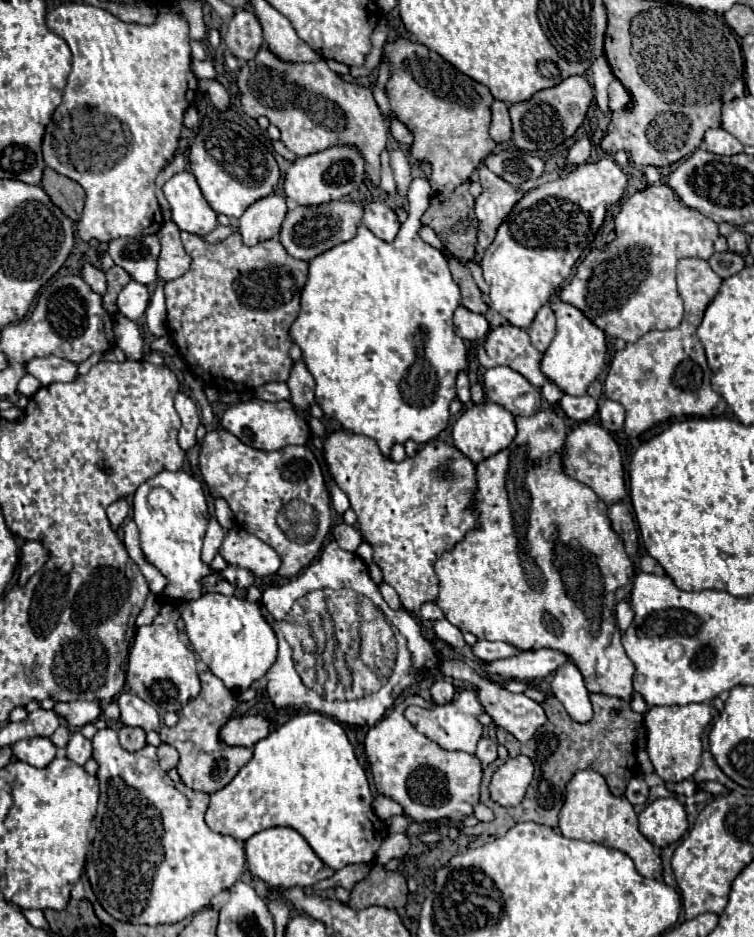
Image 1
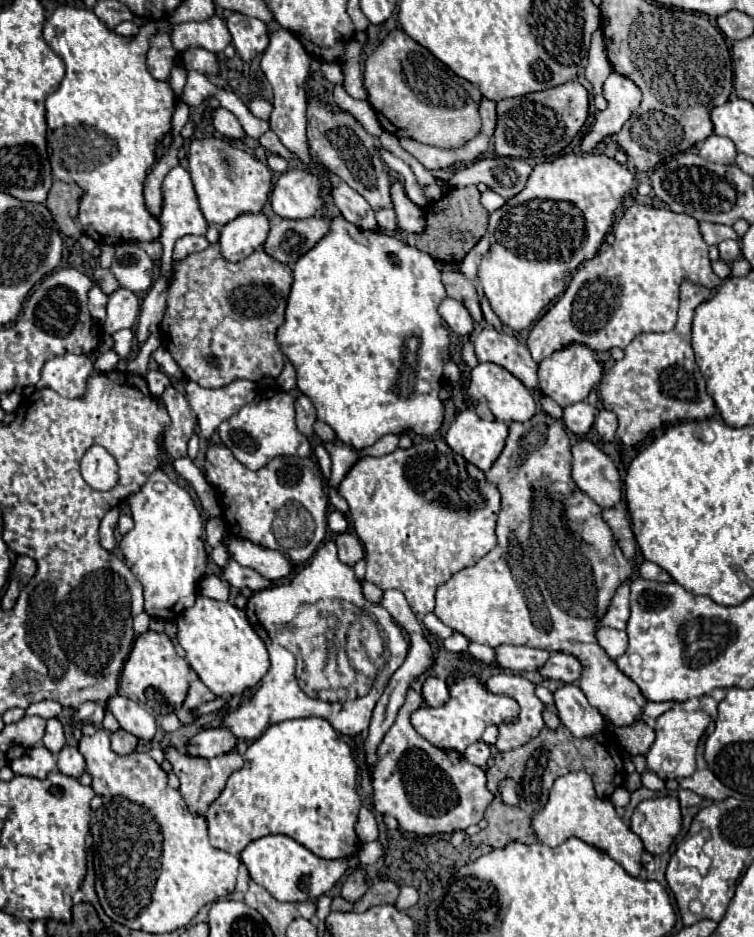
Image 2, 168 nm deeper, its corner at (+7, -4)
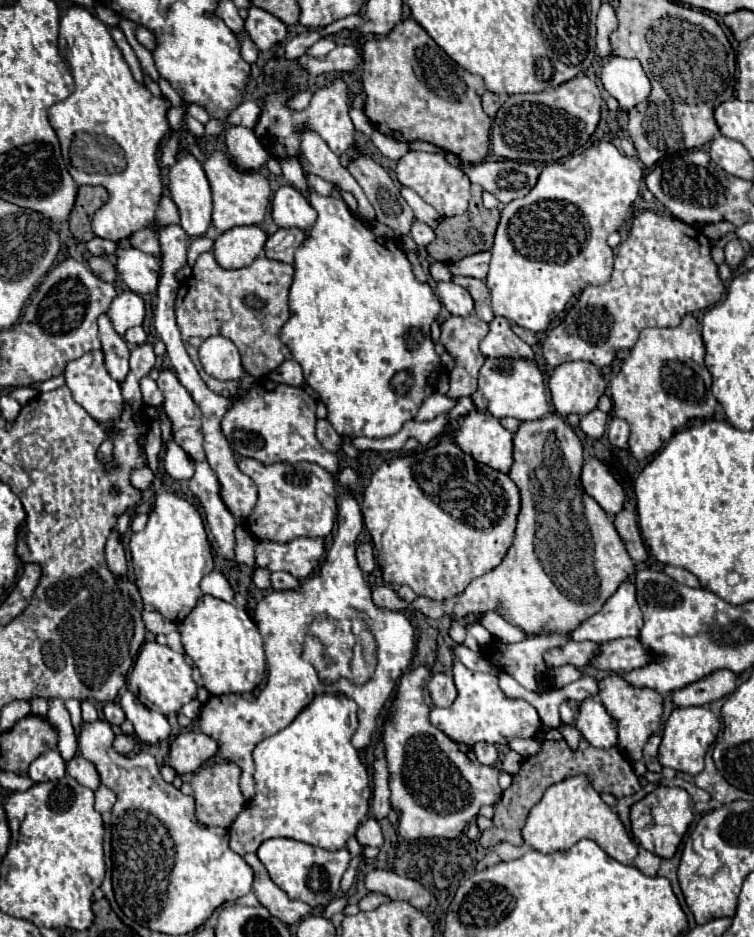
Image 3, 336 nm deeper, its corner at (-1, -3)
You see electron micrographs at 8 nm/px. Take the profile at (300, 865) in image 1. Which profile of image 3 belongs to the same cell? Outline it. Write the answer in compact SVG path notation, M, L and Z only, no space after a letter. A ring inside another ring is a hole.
M276 837L268 839L258 847L258 859L266 867L270 879L288 893L290 899L298 899L308 903L310 907L324 907L328 905L340 891L340 879L348 867L350 853L348 849L338 851L326 851L296 839L288 837Z

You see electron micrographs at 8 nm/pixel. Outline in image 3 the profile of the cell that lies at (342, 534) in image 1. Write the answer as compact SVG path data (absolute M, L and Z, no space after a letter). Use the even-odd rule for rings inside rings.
M370 543L358 545L356 559L358 559L358 565L360 565L360 569L364 573L370 573L370 571L376 569L376 559L374 559L374 551L372 551L372 545Z

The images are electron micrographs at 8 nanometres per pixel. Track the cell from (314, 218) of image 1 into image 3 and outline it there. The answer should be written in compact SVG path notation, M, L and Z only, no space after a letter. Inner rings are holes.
M278 229L274 235L268 237L264 245L264 253L270 259L282 261L282 263L294 263L294 251L308 239L308 231L304 229Z

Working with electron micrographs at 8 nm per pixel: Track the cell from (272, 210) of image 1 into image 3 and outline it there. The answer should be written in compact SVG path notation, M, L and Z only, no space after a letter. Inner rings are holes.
M242 225L224 231L214 243L214 255L220 267L240 269L250 265L266 243L268 235L258 225Z

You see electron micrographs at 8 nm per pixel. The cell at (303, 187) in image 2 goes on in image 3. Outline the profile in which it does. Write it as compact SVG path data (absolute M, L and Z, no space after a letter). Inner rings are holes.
M284 185L274 193L272 217L278 227L310 229L316 223L316 211L310 201L294 185Z

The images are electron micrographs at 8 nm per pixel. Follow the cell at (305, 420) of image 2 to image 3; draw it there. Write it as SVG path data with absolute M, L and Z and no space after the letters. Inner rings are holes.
M318 419L316 421L316 435L318 435L318 441L322 443L322 447L326 447L328 451L338 451L340 449L340 435L334 431L334 427L330 427L330 421L326 419Z

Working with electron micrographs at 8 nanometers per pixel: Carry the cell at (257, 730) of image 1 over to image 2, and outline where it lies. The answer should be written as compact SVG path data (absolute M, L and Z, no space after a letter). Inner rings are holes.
M210 728L190 738L184 746L184 754L192 758L214 758L230 752L236 744L238 740L226 728Z

